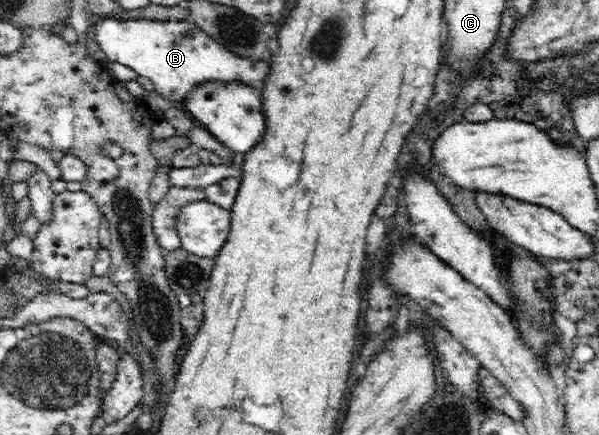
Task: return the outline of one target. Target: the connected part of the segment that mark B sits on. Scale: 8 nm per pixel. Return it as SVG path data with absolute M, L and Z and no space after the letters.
M107 16L93 28L95 39L106 54L107 63L121 63L138 75L147 77L154 85L153 91L178 105L197 84L239 80L261 90L269 73L269 55L259 61L239 57L190 20L134 20Z

